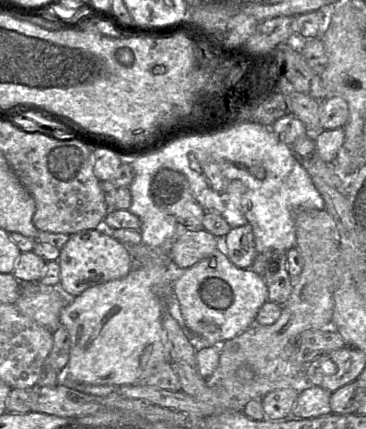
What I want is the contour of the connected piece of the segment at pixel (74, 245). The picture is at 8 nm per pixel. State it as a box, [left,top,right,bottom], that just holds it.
[57,228,133,297]

